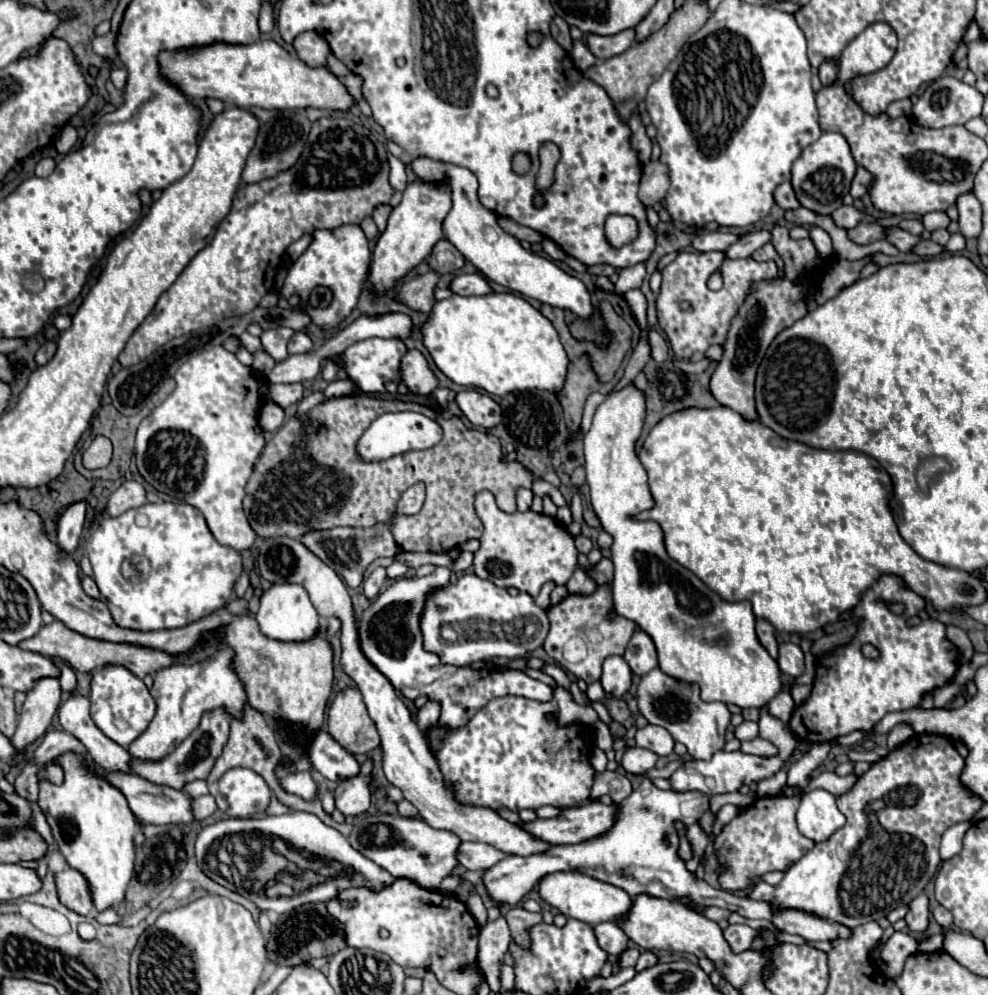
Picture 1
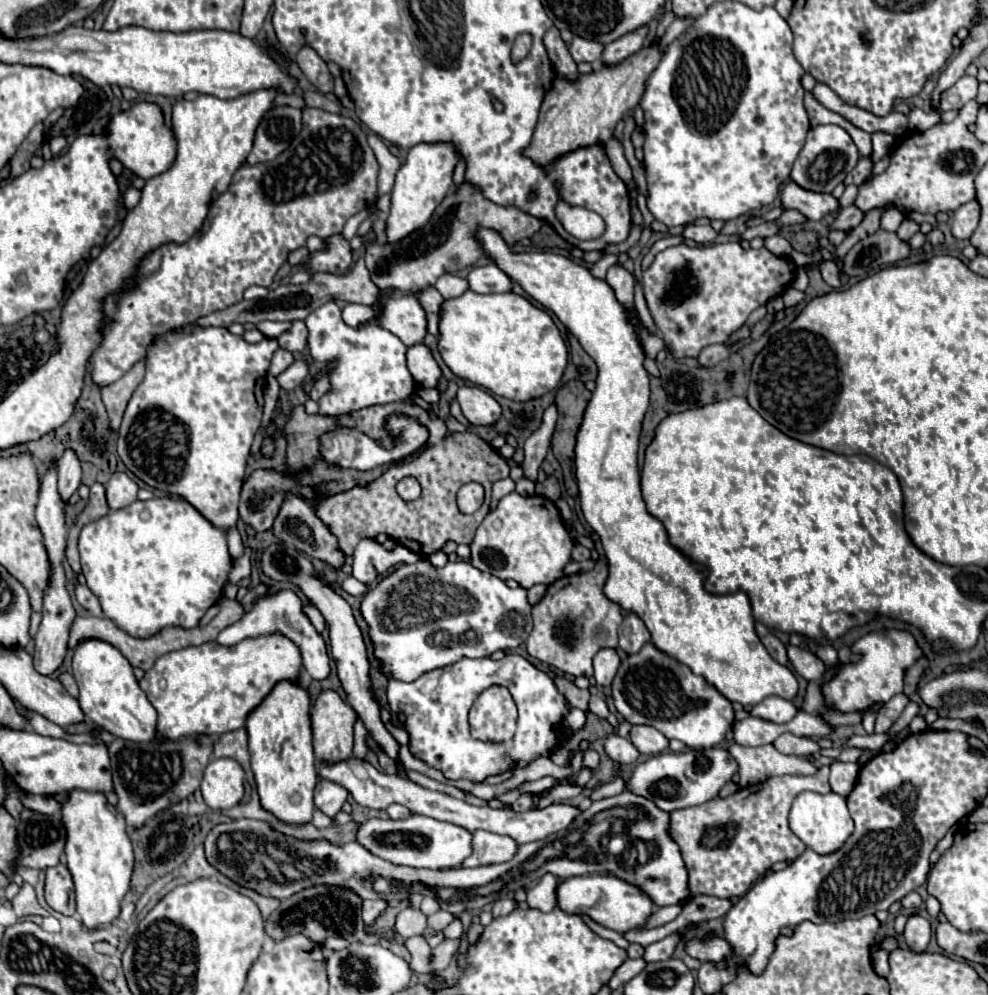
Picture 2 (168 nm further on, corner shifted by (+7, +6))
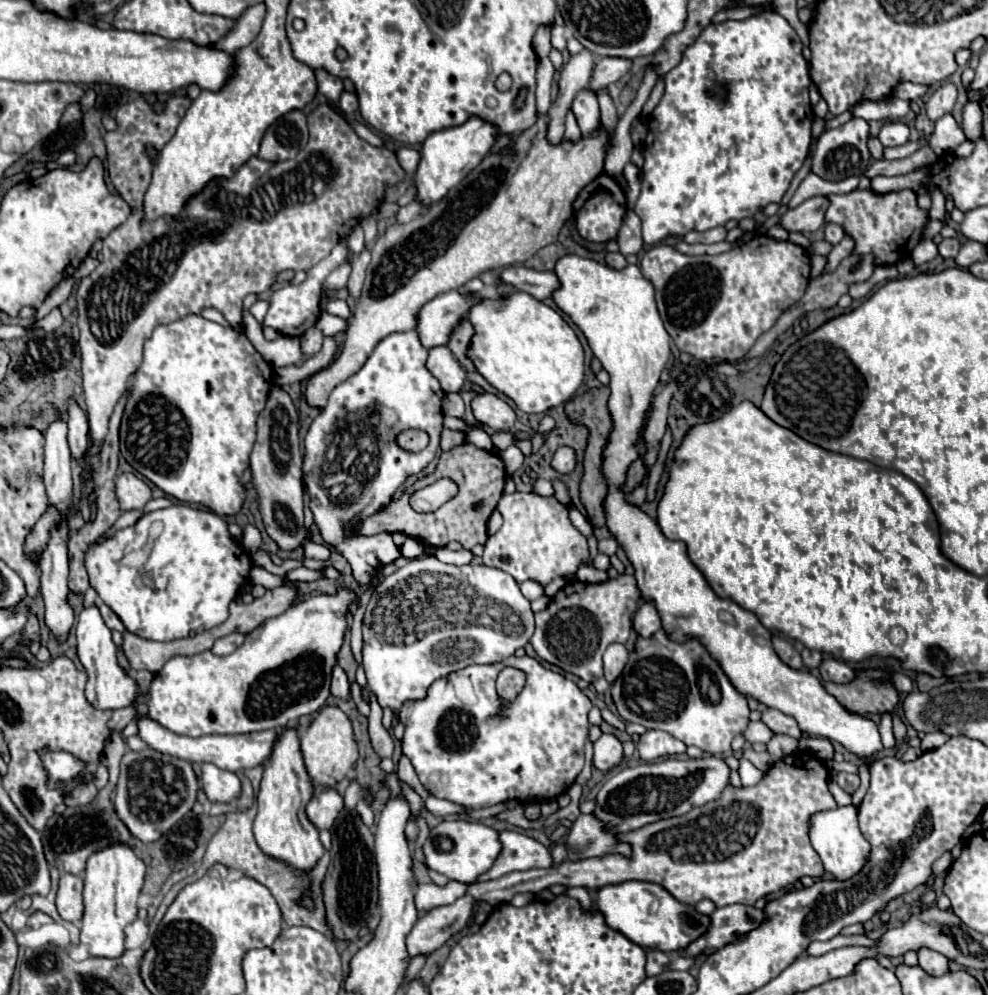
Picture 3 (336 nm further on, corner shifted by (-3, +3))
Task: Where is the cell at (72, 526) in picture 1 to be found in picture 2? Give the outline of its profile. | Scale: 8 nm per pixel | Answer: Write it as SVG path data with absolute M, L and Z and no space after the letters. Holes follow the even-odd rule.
M66 450L62 456L62 462L58 464L58 490L60 490L60 498L64 498L64 502L68 502L72 498L72 494L78 490L80 486L80 462L76 458L76 454L72 450Z

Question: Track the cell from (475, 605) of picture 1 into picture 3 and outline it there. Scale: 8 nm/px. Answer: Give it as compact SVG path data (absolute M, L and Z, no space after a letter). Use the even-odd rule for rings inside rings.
M422 555L378 581L362 623L362 667L368 689L376 695L378 705L382 709L390 707L392 711L398 711L406 701L426 697L428 687L436 679L468 665L490 665L504 661L514 655L518 647L524 647L532 633L534 613L530 609L530 601L520 593L518 583L508 573L480 563L456 567L438 561L434 555Z

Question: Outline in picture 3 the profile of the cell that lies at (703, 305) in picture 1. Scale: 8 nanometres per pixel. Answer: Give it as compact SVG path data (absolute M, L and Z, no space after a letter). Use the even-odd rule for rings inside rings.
M754 235L750 241L732 247L720 255L682 255L670 245L658 245L644 253L640 261L642 275L656 287L658 311L668 335L680 351L694 355L698 361L738 359L754 341L768 331L778 317L796 303L810 281L810 255L800 245L790 241L776 241L768 235Z

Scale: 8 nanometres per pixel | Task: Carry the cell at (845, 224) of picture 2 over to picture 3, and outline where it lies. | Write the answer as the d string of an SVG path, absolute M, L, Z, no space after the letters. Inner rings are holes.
M826 223L826 229L824 229L824 239L826 239L830 245L838 245L838 243L844 239L844 229L842 229L840 225Z

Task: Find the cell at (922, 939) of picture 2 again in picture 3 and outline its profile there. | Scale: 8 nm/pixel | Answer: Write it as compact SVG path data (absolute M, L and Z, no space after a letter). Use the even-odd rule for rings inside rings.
M920 949L918 959L920 959L920 967L932 977L940 977L942 973L948 973L948 959L936 951Z

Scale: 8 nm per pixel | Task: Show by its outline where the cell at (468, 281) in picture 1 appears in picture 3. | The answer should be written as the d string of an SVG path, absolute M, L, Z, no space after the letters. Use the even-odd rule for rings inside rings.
M508 267L502 271L500 283L512 283L518 291L526 291L538 301L546 301L552 297L556 289L560 289L560 281L556 273L532 271L526 267Z

